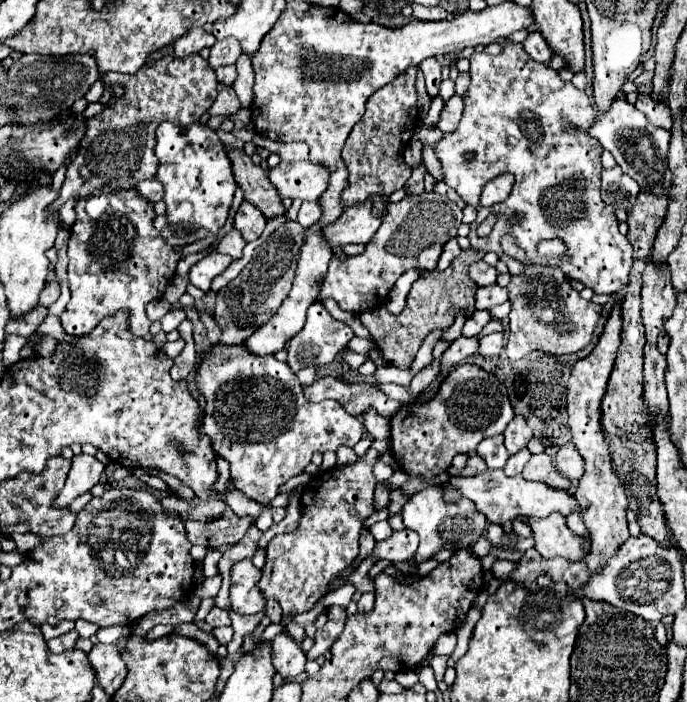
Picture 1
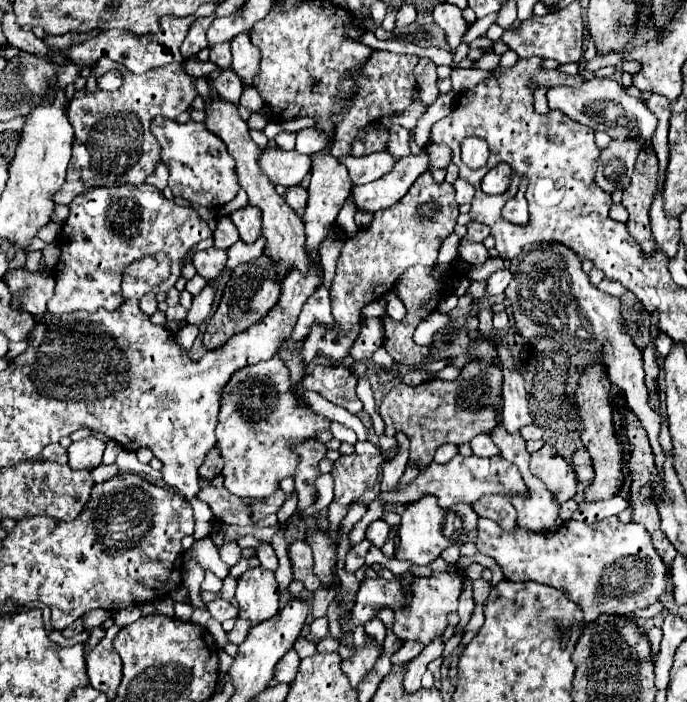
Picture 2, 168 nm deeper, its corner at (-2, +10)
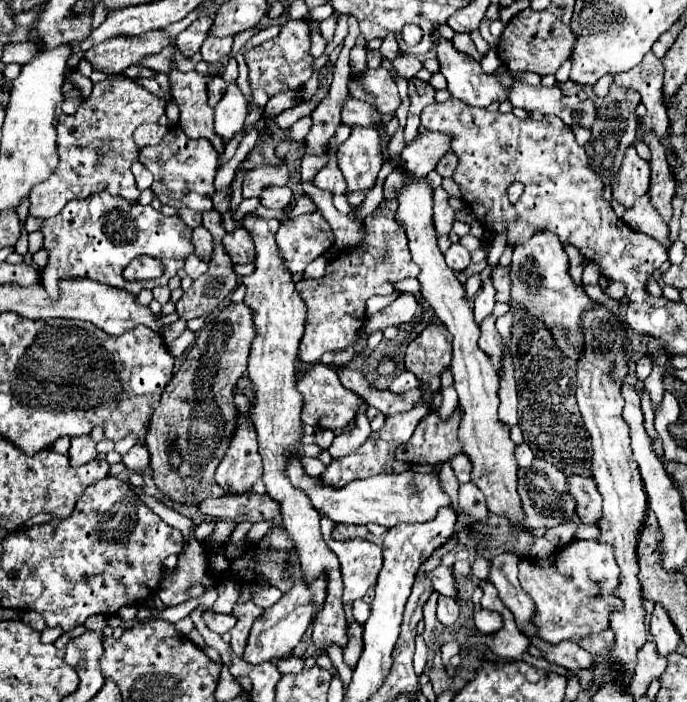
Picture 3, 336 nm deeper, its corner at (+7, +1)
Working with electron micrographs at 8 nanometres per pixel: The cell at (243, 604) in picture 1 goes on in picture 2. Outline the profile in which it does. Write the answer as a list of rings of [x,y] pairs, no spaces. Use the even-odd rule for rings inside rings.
[[[257,566],[249,568],[237,578],[235,600],[239,604],[239,616],[259,624],[279,612],[279,592],[275,574]]]

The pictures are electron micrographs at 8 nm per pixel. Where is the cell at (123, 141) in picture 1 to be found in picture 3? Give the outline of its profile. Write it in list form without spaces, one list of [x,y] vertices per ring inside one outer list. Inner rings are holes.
[[[114,77],[94,83],[92,95],[78,107],[74,115],[60,115],[56,125],[58,167],[40,185],[32,187],[30,211],[34,219],[48,219],[72,199],[88,199],[100,191],[136,201],[140,191],[134,183],[130,165],[138,159],[138,147],[132,133],[142,123],[156,123],[164,115],[166,101],[154,97],[146,87],[126,77]]]

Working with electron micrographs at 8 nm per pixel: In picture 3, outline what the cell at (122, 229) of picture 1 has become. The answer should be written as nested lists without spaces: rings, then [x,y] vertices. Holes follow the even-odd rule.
[[[96,193],[88,199],[68,201],[56,217],[50,217],[40,225],[40,231],[44,233],[44,249],[48,251],[48,263],[40,271],[40,281],[52,299],[58,295],[58,281],[62,277],[88,277],[138,295],[142,289],[166,285],[168,279],[184,267],[184,259],[194,253],[190,243],[192,229],[188,229],[188,225],[184,225],[178,217],[164,217],[150,205],[144,207],[110,193]],[[138,255],[150,255],[162,261],[164,273],[160,279],[122,279],[124,267]]]

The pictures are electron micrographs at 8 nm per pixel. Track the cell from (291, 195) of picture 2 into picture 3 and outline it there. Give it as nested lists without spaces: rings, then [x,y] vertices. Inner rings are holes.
[[[286,185],[284,187],[268,187],[260,195],[260,203],[270,209],[284,209],[290,203],[290,199],[292,199],[292,191]]]

